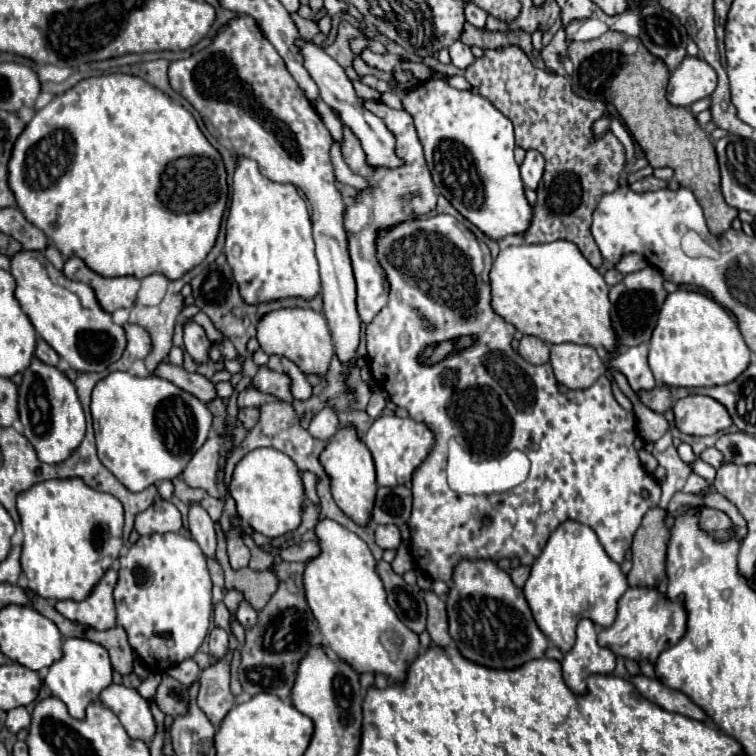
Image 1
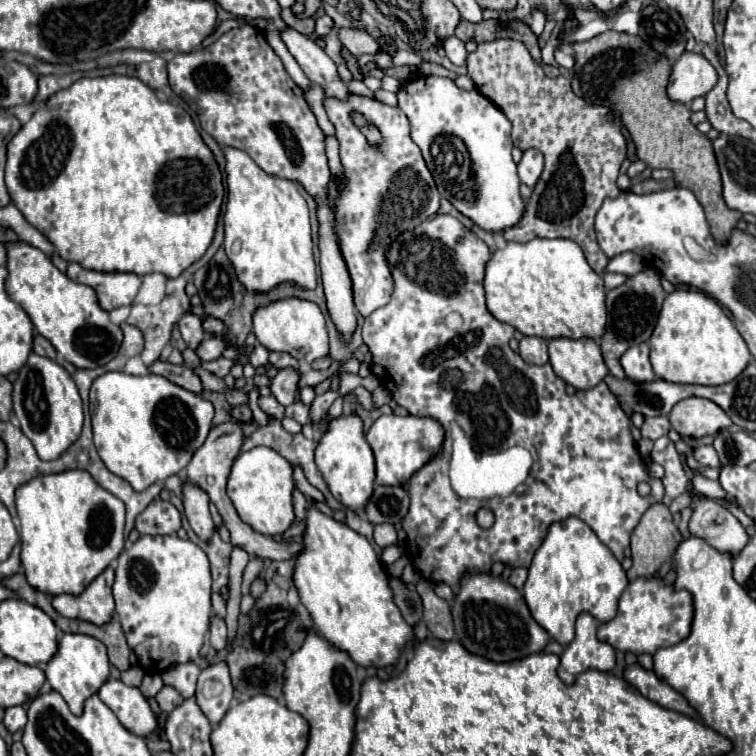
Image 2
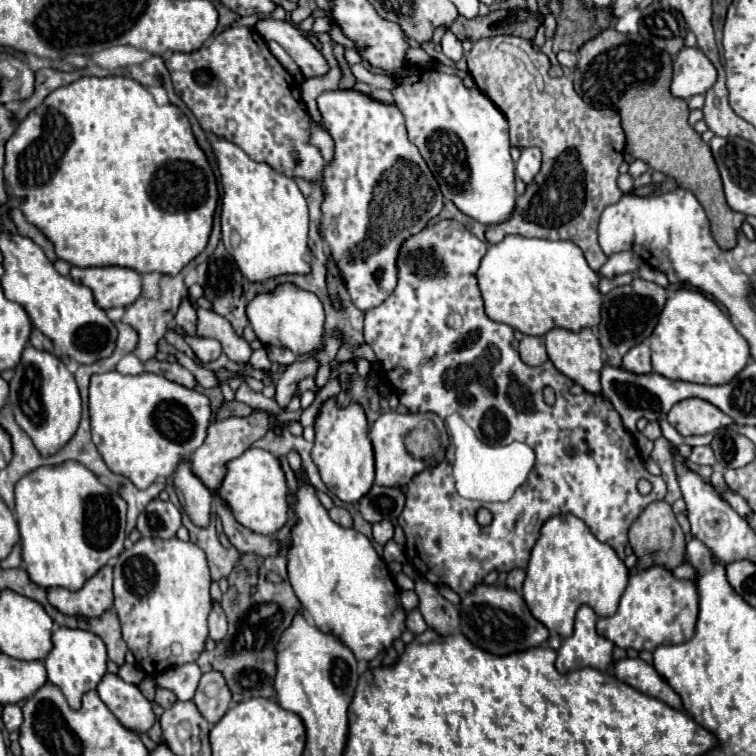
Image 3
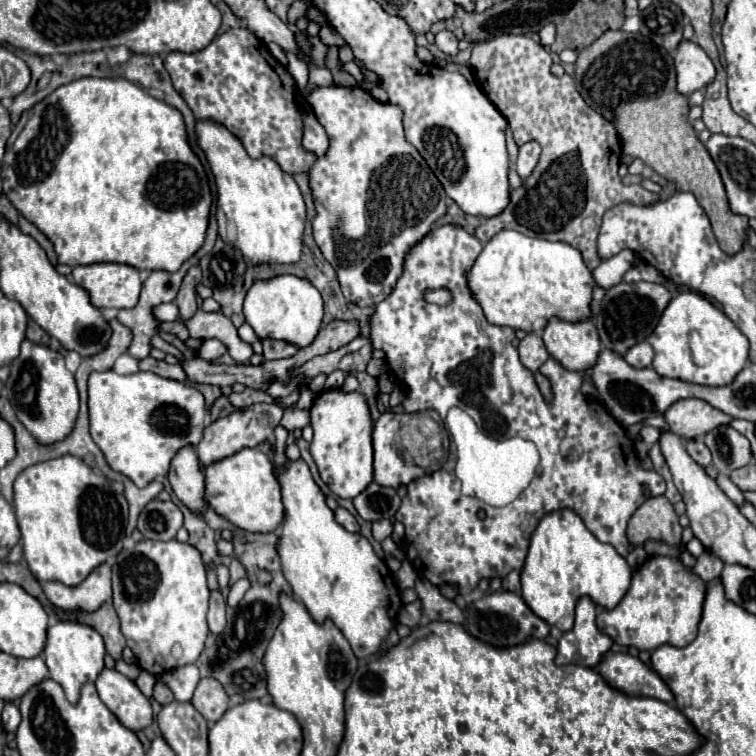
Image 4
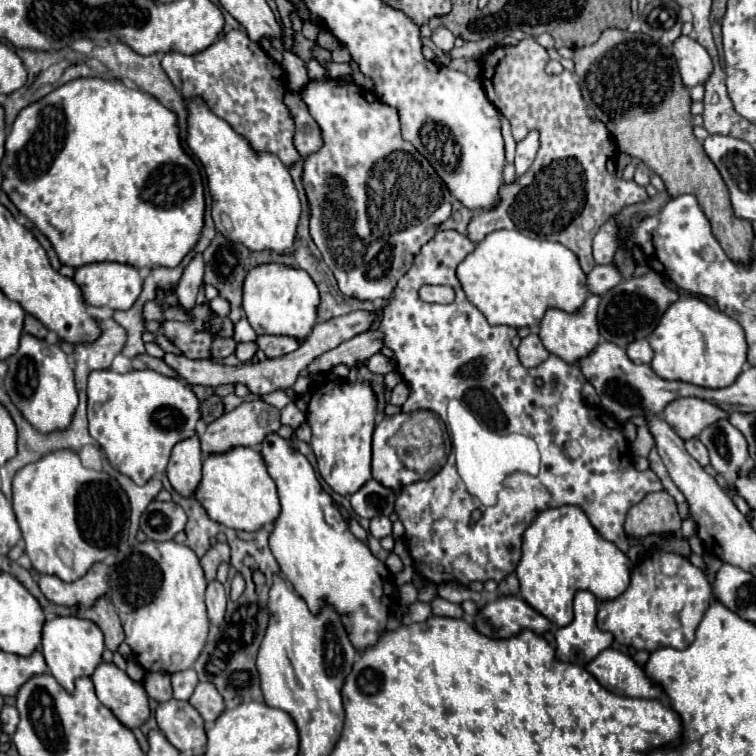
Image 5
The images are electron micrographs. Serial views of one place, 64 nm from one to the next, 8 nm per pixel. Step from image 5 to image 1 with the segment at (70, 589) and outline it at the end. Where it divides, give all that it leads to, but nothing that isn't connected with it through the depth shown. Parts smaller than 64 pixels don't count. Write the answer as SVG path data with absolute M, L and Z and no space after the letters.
M110 568L86 600L82 602L62 600L56 604L56 610L72 622L90 626L94 630L110 630L116 626L116 610L112 600L112 590L116 582L118 582L118 572Z

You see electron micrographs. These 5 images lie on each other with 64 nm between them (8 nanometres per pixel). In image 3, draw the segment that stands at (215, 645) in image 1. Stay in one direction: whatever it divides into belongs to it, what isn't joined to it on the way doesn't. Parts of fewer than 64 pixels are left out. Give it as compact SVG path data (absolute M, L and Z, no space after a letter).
M220 604L212 606L212 612L208 616L208 624L210 624L210 638L214 642L222 642L226 630L228 630L228 622L226 622L226 614L220 608Z

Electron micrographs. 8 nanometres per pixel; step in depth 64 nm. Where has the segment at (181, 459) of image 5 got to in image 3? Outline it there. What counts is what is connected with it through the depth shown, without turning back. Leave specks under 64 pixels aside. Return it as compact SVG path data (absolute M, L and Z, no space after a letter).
M182 462L174 474L174 488L178 494L178 500L188 514L188 518L196 526L210 526L210 504L212 494L210 490L192 474L190 464Z

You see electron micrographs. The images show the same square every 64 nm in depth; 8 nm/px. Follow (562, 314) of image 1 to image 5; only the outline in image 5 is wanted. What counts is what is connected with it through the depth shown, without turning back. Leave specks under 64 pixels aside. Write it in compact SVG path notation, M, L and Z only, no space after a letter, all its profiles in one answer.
M518 230L488 234L456 272L468 300L486 316L488 324L536 330L550 308L574 314L588 298L586 272L572 250L560 242L528 238Z

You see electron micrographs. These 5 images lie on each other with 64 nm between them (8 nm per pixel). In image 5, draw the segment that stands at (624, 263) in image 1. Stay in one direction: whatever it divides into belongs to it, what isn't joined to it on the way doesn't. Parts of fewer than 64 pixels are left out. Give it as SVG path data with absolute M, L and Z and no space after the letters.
M604 264L604 266L594 266L594 270L588 274L586 284L592 294L606 294L620 280L622 280L620 270L616 270L616 266L612 264Z

